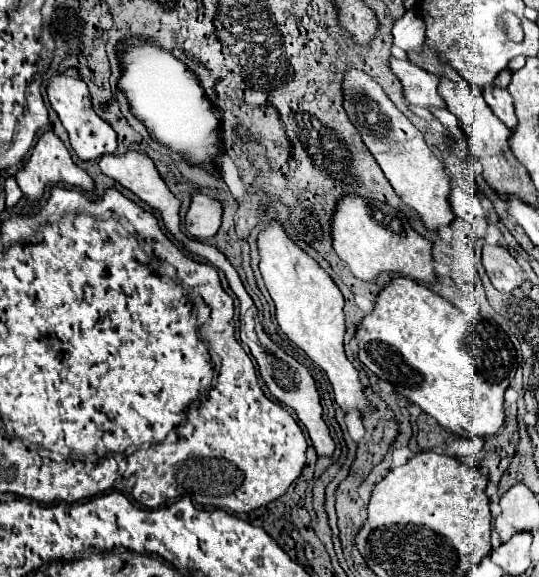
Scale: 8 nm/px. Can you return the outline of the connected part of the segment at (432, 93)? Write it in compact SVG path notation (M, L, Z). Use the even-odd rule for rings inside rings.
M390 59L392 73L402 81L404 85L404 95L410 105L418 105L424 109L444 109L446 103L442 101L438 93L440 77L434 73L428 73L422 67L416 67L408 61L400 59Z

